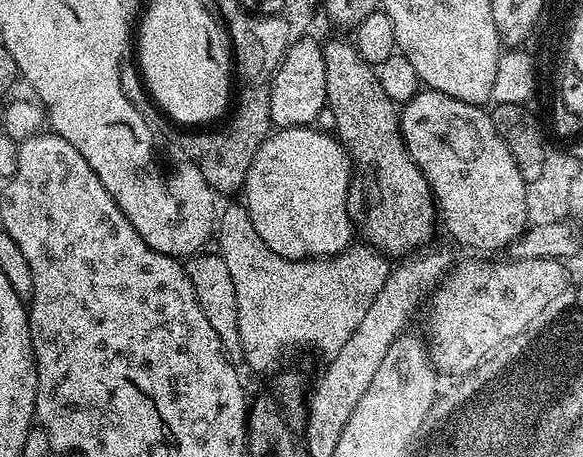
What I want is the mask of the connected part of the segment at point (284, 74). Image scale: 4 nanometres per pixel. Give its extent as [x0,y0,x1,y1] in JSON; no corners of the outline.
[269,35,327,129]

